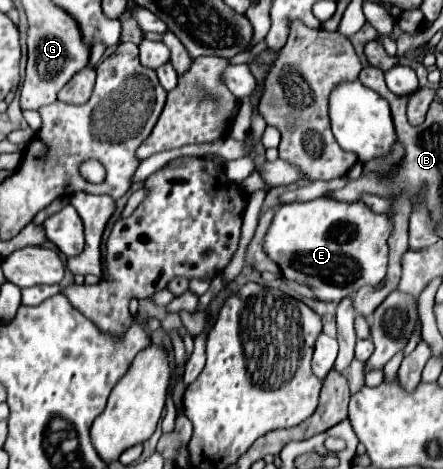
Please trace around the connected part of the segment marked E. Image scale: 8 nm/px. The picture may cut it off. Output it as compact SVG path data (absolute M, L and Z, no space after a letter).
M326 196L284 204L272 218L272 224L266 234L264 250L270 260L274 260L288 280L306 284L314 296L322 302L340 302L346 296L352 296L362 286L378 286L386 276L388 262L388 234L392 222L382 214L376 214L362 202L338 202Z

